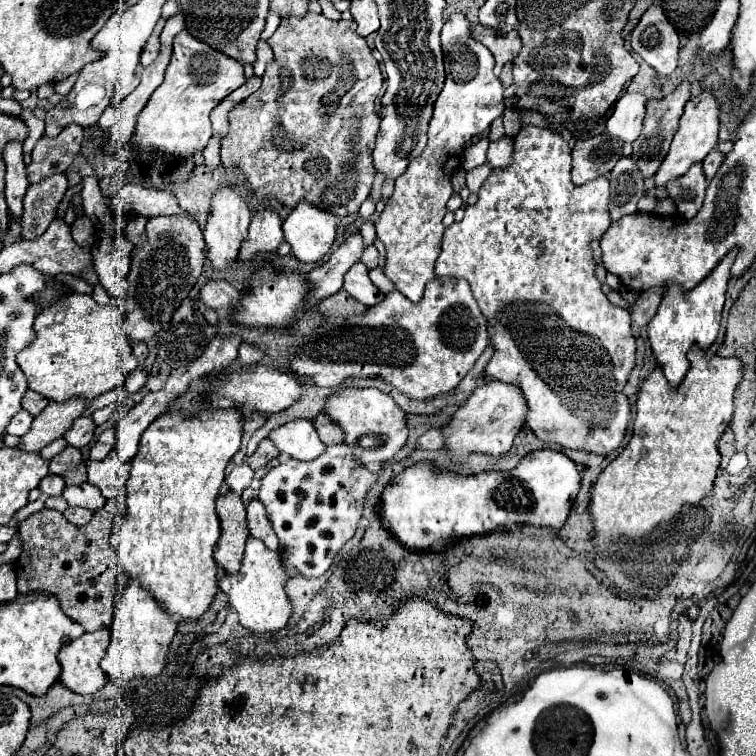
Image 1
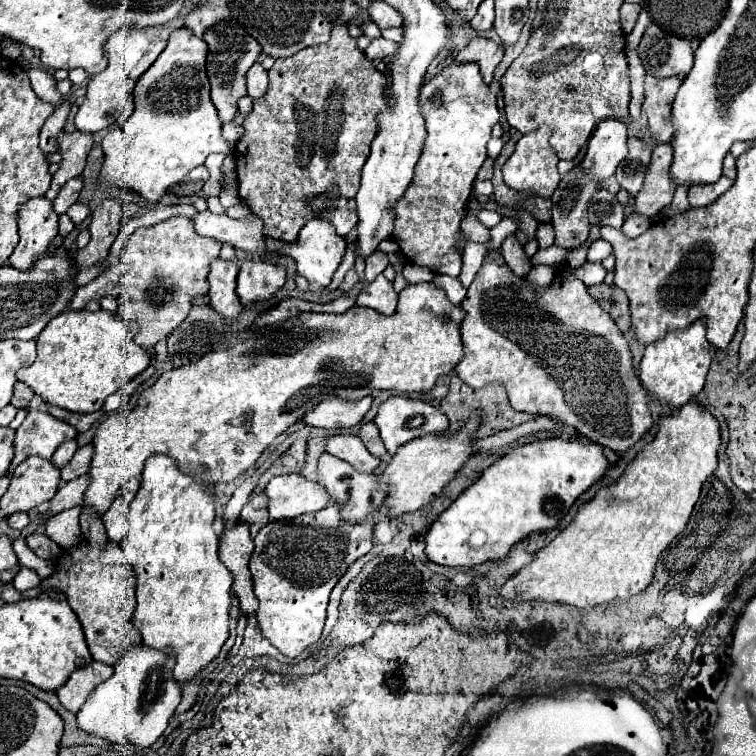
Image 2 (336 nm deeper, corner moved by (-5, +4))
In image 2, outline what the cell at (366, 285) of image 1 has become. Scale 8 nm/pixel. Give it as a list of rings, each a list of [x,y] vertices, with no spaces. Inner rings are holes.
[[[379,275],[373,283],[361,289],[357,305],[371,307],[383,315],[391,315],[397,309],[397,293],[393,289],[393,283],[387,281],[385,275]]]

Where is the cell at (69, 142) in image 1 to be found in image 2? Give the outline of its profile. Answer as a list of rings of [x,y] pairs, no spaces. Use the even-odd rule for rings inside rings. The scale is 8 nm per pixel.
[[[61,133],[59,135],[59,153],[63,155],[63,161],[61,161],[61,167],[59,171],[53,175],[53,181],[51,181],[51,187],[49,191],[45,193],[45,197],[49,201],[53,201],[57,197],[57,193],[61,191],[61,187],[83,173],[83,167],[85,167],[85,161],[87,161],[87,153],[93,145],[93,139],[89,133]]]

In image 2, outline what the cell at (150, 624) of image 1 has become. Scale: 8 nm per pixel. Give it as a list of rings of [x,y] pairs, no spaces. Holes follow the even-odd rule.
[[[145,645],[131,649],[115,667],[115,673],[91,693],[93,697],[89,697],[77,713],[79,729],[109,743],[131,743],[143,749],[151,747],[167,729],[169,719],[181,701],[181,687],[171,675],[173,665],[175,661],[157,649]]]

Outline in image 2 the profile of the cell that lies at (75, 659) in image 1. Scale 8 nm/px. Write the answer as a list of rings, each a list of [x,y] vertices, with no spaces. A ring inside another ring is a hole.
[[[95,661],[89,667],[77,669],[69,677],[69,681],[63,687],[59,687],[55,693],[57,693],[57,697],[59,697],[59,701],[61,701],[61,705],[65,709],[69,709],[71,713],[79,713],[81,705],[89,699],[91,691],[99,683],[103,683],[105,679],[109,679],[111,673],[113,673],[113,667]]]

